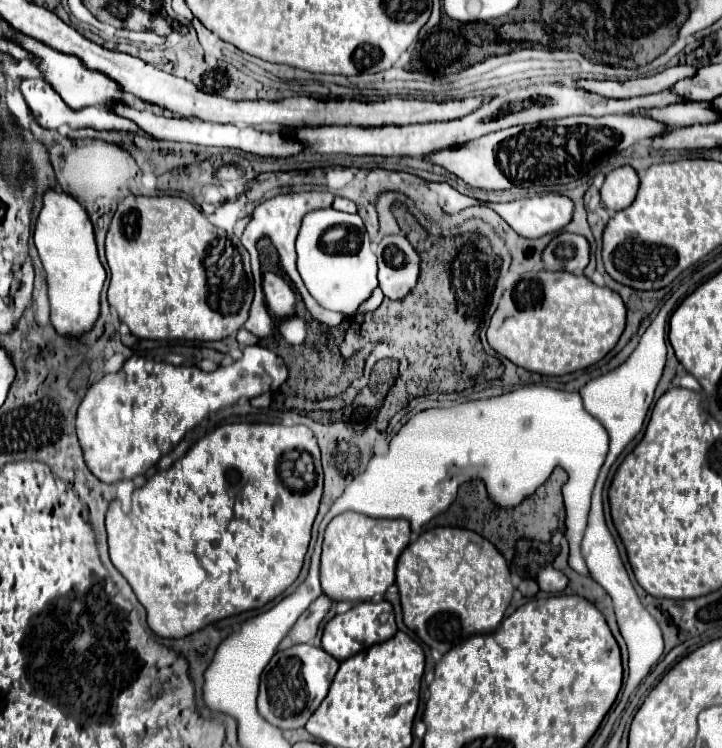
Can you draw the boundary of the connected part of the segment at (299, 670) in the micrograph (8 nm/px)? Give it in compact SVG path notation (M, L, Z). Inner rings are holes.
M297 644L283 652L277 652L261 674L261 688L257 700L259 714L281 730L305 726L309 716L327 696L327 690L331 686L337 668L339 662L319 646Z

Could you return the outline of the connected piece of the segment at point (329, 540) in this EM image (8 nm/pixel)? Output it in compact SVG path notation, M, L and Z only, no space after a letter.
M343 512L335 516L325 528L321 554L321 588L331 600L363 602L385 590L395 582L395 564L403 548L409 544L409 522L379 520L357 512Z

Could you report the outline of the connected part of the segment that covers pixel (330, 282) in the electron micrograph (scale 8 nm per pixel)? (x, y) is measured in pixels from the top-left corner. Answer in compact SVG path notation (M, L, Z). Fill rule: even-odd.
M333 208L309 212L301 224L297 238L297 270L309 290L309 294L327 310L343 312L345 316L353 316L357 306L365 302L371 292L377 288L377 256L371 252L371 242L365 232L363 220L359 214L337 212Z

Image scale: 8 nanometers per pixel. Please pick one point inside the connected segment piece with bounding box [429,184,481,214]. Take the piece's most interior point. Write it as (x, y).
(451, 201)

